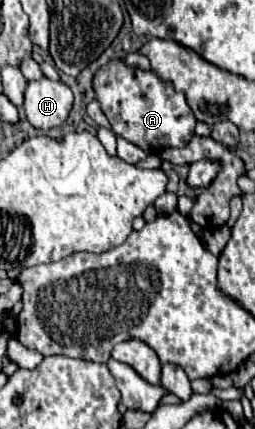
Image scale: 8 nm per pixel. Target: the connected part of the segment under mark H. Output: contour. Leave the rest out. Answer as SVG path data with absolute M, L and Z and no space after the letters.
M30 81L26 89L24 111L32 127L48 131L66 123L72 109L72 91L62 81Z

